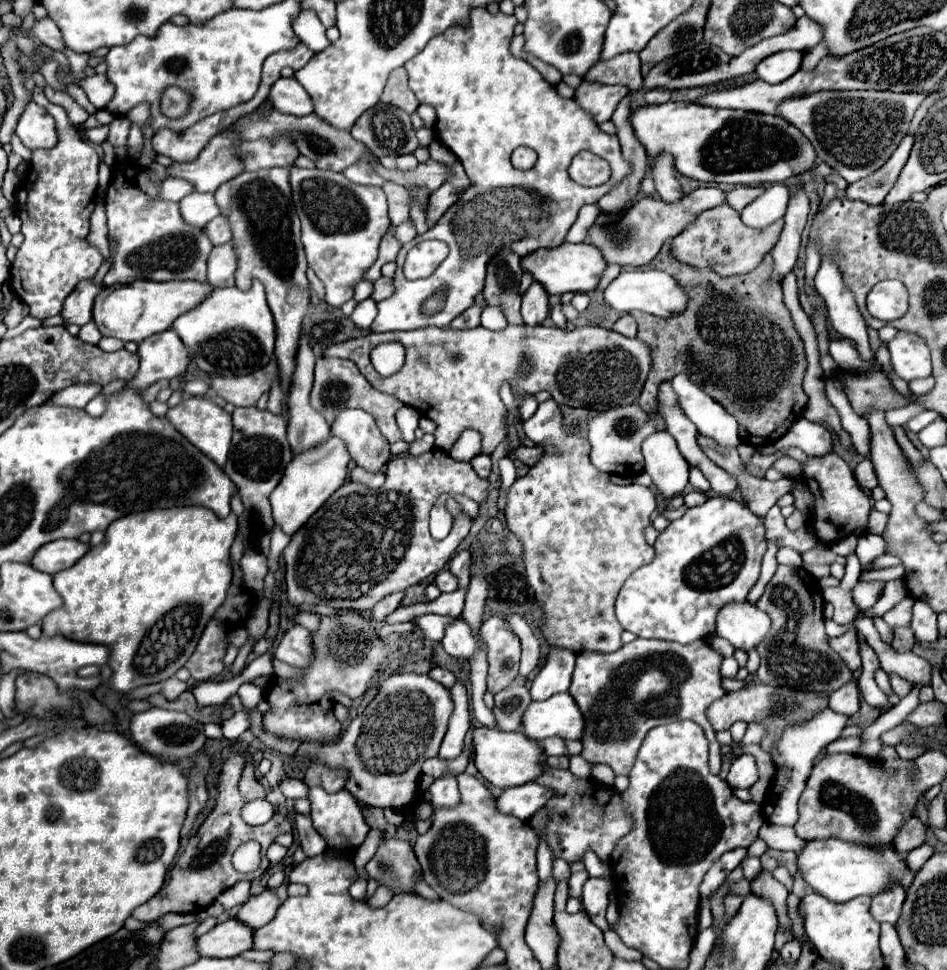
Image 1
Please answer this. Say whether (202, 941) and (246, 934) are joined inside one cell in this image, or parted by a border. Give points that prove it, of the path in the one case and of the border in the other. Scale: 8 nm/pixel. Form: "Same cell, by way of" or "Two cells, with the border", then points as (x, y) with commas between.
Same cell, by way of (225, 939)

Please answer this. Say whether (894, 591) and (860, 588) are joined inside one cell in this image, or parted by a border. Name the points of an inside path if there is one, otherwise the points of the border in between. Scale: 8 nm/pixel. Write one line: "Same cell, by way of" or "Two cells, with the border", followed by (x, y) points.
Two cells, with the border (864, 613), (867, 610), (870, 610), (879, 601), (879, 598), (881, 598), (881, 596), (883, 595), (886, 583)

